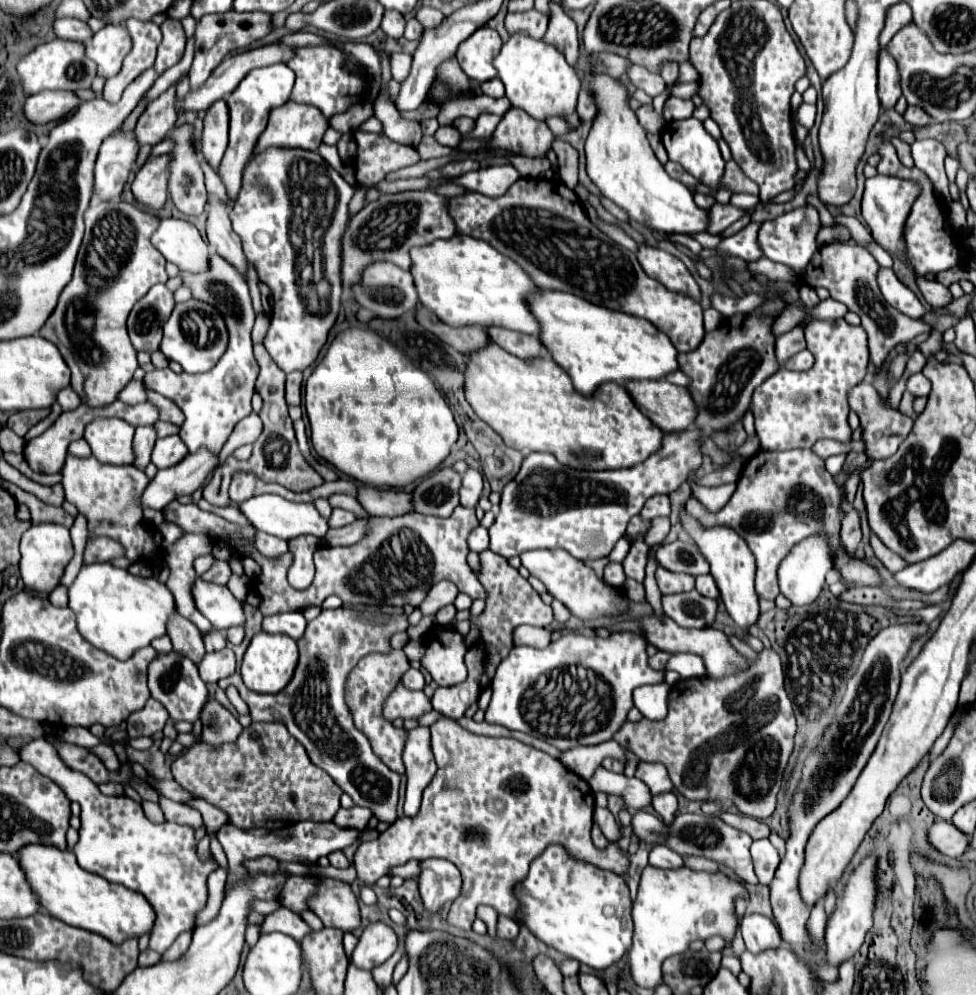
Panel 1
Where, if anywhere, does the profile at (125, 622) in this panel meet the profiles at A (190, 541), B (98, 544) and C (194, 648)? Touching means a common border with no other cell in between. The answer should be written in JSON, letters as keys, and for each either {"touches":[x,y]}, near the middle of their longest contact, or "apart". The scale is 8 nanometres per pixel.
{"A":{"touches":[172,595]},"B":{"touches":[97,562]},"C":{"touches":[167,620]}}

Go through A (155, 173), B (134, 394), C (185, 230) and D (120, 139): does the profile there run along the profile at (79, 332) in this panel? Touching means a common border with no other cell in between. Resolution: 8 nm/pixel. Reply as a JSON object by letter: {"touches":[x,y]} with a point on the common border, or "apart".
{"A":{"touches":[146,209]},"B":{"touches":[122,389]},"C":{"touches":[152,243]},"D":{"touches":[106,201]}}

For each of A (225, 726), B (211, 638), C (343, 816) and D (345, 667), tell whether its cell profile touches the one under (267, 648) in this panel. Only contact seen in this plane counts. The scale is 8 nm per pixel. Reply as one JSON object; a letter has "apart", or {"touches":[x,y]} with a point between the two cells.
{"A":"apart","B":"apart","C":"apart","D":{"touches":[279,690]}}

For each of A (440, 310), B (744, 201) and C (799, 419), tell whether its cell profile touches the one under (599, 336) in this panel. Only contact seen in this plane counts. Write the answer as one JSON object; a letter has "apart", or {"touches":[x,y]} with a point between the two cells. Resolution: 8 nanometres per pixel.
{"A":{"touches":[535,314]},"B":"apart","C":"apart"}

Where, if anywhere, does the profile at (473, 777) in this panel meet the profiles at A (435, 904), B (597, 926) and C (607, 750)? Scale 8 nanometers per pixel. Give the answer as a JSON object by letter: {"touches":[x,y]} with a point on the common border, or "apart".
{"A":{"touches":[458,870]},"B":{"touches":[570,856]},"C":{"touches":[571,770]}}

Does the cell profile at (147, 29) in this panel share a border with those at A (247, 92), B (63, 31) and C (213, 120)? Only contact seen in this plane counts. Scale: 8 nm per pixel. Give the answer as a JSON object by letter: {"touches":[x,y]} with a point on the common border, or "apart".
{"A":"apart","B":"apart","C":"apart"}

